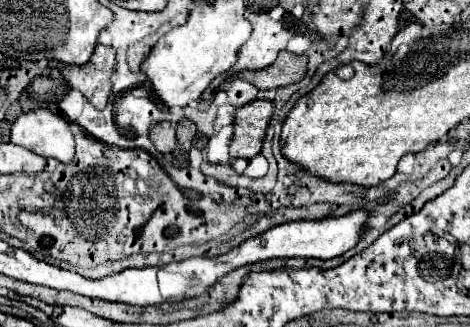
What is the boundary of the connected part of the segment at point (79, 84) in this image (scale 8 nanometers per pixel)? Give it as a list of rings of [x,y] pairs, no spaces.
[[[98,44],[84,66],[68,66],[52,60],[50,68],[58,68],[72,90],[82,92],[96,110],[104,110],[110,96],[110,78],[114,70],[114,50]]]

